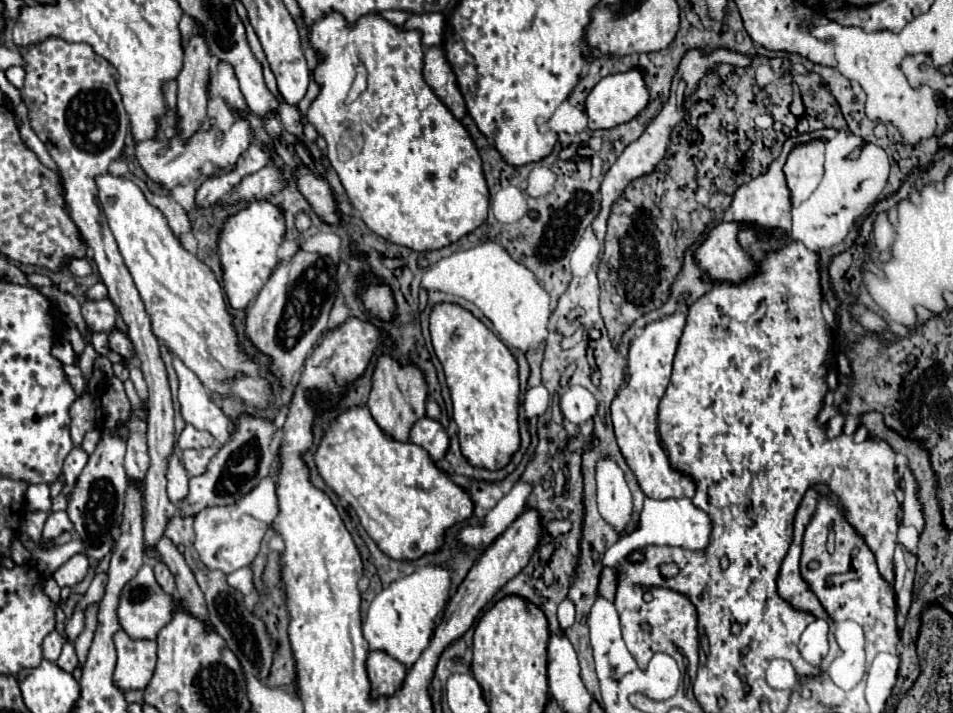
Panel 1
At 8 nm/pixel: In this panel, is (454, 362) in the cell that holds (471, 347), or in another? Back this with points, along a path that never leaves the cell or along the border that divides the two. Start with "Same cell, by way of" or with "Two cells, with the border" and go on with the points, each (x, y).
Same cell, by way of (459, 351)

